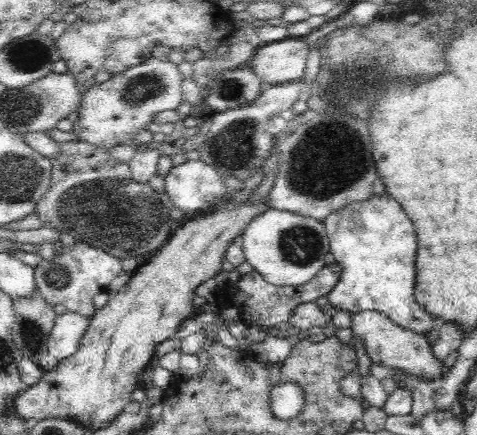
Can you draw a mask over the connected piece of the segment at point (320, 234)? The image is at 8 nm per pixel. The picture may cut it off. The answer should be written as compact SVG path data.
M266 211L256 216L252 223L241 234L245 260L254 267L254 271L262 277L265 283L272 287L299 287L308 283L324 266L326 254L330 253L329 237L322 221L293 215L290 212Z

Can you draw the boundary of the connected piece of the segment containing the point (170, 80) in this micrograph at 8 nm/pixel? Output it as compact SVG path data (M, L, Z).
M151 57L127 71L111 75L105 82L95 83L82 96L78 110L80 120L73 124L74 134L78 134L80 142L101 150L124 144L152 122L157 112L176 110L180 106L183 78L168 57Z

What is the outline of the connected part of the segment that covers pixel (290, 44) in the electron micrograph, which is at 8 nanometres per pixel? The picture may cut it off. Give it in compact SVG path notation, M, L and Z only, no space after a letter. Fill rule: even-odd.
M288 37L278 42L261 44L257 48L256 54L252 56L250 69L258 75L261 82L266 82L266 87L300 80L304 74L306 58L308 58L310 50L308 43L301 37Z

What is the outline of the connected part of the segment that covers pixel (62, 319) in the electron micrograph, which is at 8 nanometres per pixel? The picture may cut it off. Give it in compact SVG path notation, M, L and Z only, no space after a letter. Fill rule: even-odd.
M68 310L57 315L49 337L48 354L59 362L76 354L89 324L90 319L81 318L80 315Z

